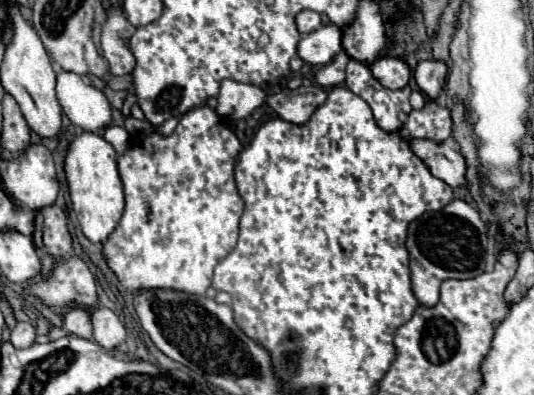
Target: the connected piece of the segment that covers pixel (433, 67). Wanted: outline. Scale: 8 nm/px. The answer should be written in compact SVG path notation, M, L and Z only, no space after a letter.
M426 60L426 62L420 62L414 70L414 78L416 78L416 84L420 86L422 92L426 92L428 98L436 100L442 86L444 86L444 80L448 76L448 64L446 62L438 62L438 60Z

